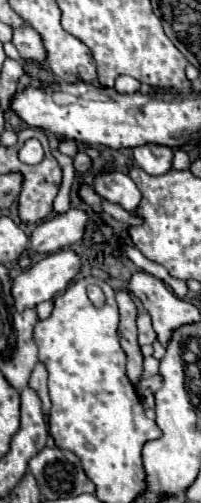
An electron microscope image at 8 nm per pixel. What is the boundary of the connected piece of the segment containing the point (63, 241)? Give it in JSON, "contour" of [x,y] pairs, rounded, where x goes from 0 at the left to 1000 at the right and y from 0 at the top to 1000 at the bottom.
{"contour":[[[343,416],[313,427],[274,427],[194,443],[144,475],[144,495],[174,503],[264,503],[413,475],[423,451],[453,439],[453,423],[403,416]]]}

